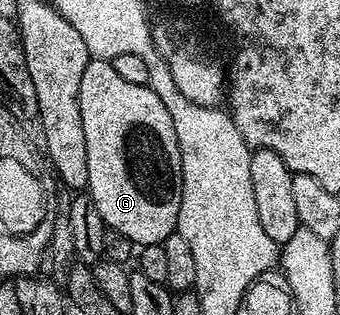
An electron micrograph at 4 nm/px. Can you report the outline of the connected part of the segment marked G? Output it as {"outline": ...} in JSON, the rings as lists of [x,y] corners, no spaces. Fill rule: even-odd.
{"outline":[[[91,59],[85,65],[85,73],[81,73],[79,104],[81,125],[85,125],[85,153],[89,157],[86,190],[97,205],[97,213],[101,213],[110,230],[121,233],[133,245],[148,247],[165,242],[176,234],[183,188],[181,153],[169,109],[165,109],[161,97],[157,97],[151,87],[123,80],[107,59]]]}

